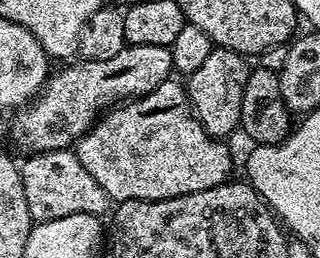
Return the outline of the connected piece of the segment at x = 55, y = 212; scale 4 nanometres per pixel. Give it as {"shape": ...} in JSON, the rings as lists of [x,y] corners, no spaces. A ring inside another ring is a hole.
{"shape":[[[75,150],[41,151],[29,154],[25,159],[28,160],[19,164],[22,189],[26,193],[30,217],[36,223],[54,221],[74,213],[100,217],[104,210],[109,210],[108,194],[101,189],[98,181],[94,181],[94,177],[90,177],[90,173],[86,173],[86,169],[82,169],[82,161],[78,161]]]}

